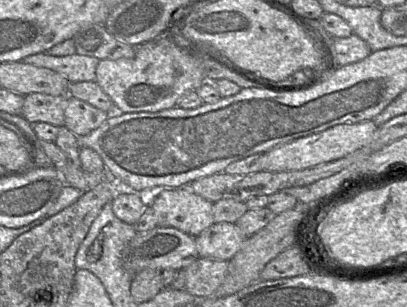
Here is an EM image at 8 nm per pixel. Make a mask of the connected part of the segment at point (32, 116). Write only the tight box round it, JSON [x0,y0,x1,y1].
[21,93,67,127]

